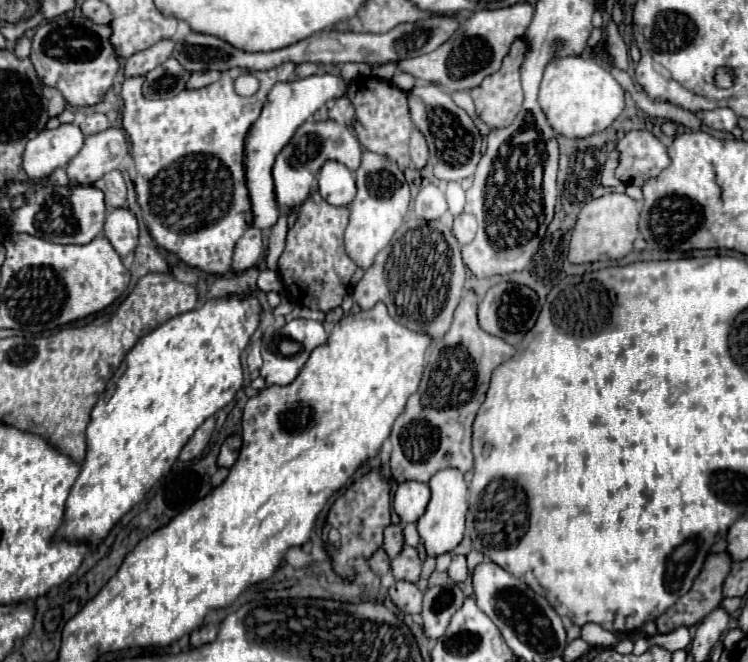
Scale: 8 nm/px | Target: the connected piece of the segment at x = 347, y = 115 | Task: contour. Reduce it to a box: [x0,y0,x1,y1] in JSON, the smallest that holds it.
[330,97,354,127]

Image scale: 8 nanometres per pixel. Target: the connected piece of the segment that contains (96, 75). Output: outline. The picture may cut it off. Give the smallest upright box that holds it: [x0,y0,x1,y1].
[30,15,118,107]

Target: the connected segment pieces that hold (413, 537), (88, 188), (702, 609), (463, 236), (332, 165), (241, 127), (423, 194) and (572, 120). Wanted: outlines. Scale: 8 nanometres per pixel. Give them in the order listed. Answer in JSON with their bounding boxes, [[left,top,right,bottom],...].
[[404,523,420,547],[8,183,106,245],[656,551,732,633],[454,213,476,245],[318,161,356,207],[122,63,296,275],[414,185,448,219],[538,55,624,139]]

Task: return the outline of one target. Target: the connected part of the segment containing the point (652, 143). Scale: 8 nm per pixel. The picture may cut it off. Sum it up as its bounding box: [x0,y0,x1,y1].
[614,131,670,187]

